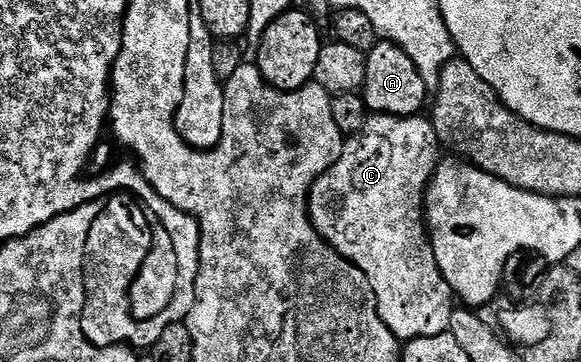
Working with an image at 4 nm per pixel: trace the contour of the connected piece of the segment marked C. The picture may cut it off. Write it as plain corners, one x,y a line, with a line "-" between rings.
371,114
368,115
367,121
357,135
346,137
343,152
337,158
337,162
321,178
317,178
317,182
311,188
309,201
311,225
323,235
324,240
335,251
340,252
350,264
357,266
357,270
361,270
365,274
365,278
369,278
369,286
373,286
373,294
375,295
381,318
385,322
385,326
389,326
389,330
393,330
393,334
401,342
416,340
422,336
442,336
451,327
451,314
453,311
451,300
453,301
453,293
449,282
445,282
445,278
437,266
437,258
433,254
433,246
431,245
425,223
427,186
431,183
431,175
435,173
435,166
441,159
439,151
441,151
441,145
435,133
435,126
430,119
424,118
422,115
380,116

